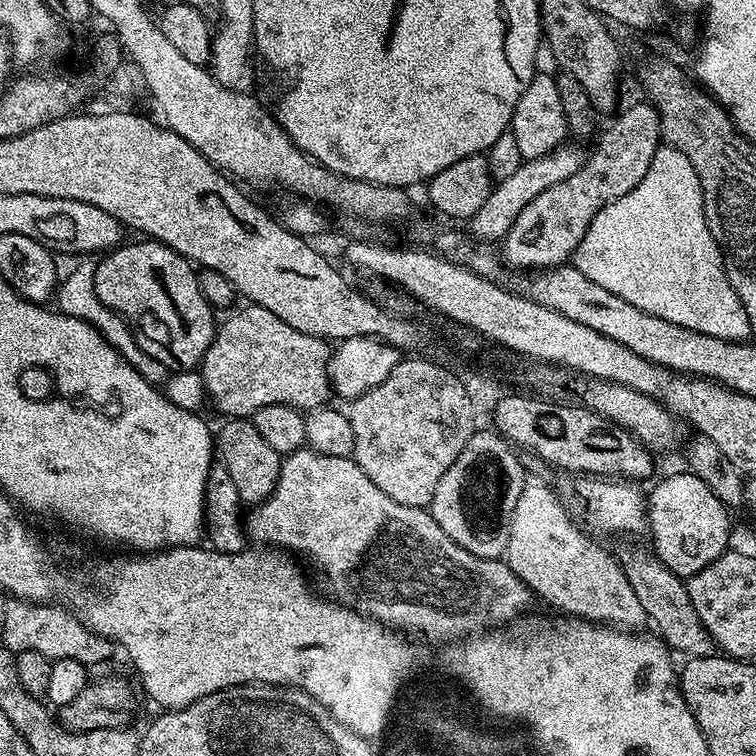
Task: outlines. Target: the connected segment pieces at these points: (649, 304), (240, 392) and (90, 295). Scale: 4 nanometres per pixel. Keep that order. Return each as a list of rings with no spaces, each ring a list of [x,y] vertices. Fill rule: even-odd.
[[[661,146],[656,150],[656,157],[650,162],[648,176],[622,198],[612,200],[605,208],[598,210],[594,222],[586,230],[582,242],[574,253],[574,266],[596,282],[610,294],[624,298],[630,306],[638,306],[654,318],[662,318],[674,326],[710,334],[714,338],[744,342],[753,335],[746,310],[734,294],[728,275],[724,269],[724,256],[720,253],[718,242],[710,234],[710,226],[704,213],[704,195],[690,166],[690,158],[682,150]]]
[[[244,306],[241,312],[233,311],[228,321],[221,323],[216,329],[216,337],[210,342],[210,346],[206,350],[204,359],[200,361],[198,369],[200,377],[204,380],[204,387],[207,395],[210,397],[210,404],[213,404],[220,412],[225,412],[228,418],[248,418],[253,412],[262,410],[262,406],[274,406],[275,404],[285,404],[291,408],[299,408],[301,410],[317,410],[323,409],[329,402],[328,396],[333,395],[332,383],[328,377],[328,363],[332,357],[333,345],[329,341],[322,338],[316,338],[314,334],[302,334],[302,330],[294,330],[294,326],[286,326],[286,322],[282,322],[282,318],[278,318],[278,314],[270,314],[270,310],[258,308],[255,306]]]
[[[71,252],[59,253],[56,256],[56,278],[59,284],[54,293],[55,307],[59,311],[65,312],[67,316],[84,320],[88,324],[93,324],[95,328],[99,328],[102,338],[106,338],[106,342],[110,342],[110,346],[118,349],[126,358],[126,362],[130,362],[134,366],[134,370],[138,370],[138,374],[142,374],[142,378],[146,378],[148,382],[157,386],[167,385],[170,369],[162,362],[155,360],[150,353],[141,350],[139,342],[132,335],[132,329],[129,328],[126,321],[117,312],[107,308],[102,302],[102,298],[98,298],[94,284],[96,266],[95,259],[77,259]]]

